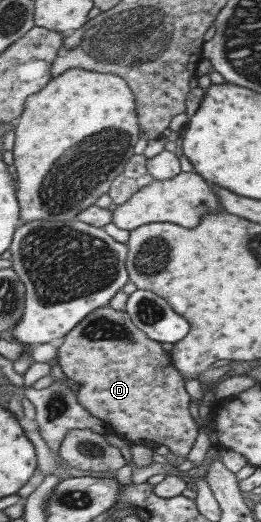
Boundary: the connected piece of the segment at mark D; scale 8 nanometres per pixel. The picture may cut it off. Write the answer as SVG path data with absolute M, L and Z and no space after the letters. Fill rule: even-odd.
M108 305L98 307L79 321L59 342L58 364L64 375L80 383L75 403L85 408L93 417L105 423L114 435L131 444L142 443L150 446L165 446L173 455L186 458L198 427L189 414L189 395L184 389L182 376L174 368L160 343L149 339L139 331L123 310L113 310Z

